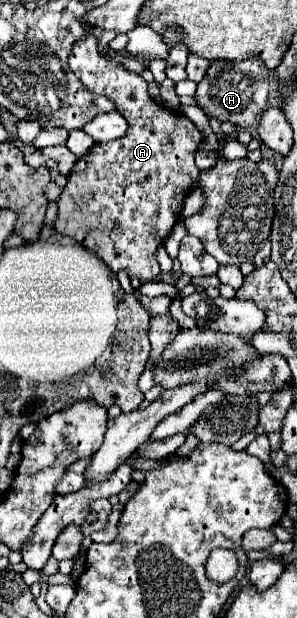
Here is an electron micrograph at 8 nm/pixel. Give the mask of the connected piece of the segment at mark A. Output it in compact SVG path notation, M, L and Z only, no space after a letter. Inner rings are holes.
M87 35L73 45L69 67L77 73L87 89L93 93L103 93L119 107L119 113L123 113L123 117L129 121L129 131L123 139L95 143L87 155L77 159L57 201L59 215L55 221L55 231L73 237L77 243L97 253L113 273L127 271L131 279L137 277L141 281L153 281L161 271L159 263L155 261L155 251L171 233L191 185L199 179L199 169L193 161L193 155L199 149L201 131L181 111L173 111L155 101L147 93L147 81L141 75L127 71L117 59L101 57L97 51L97 39L93 35Z

